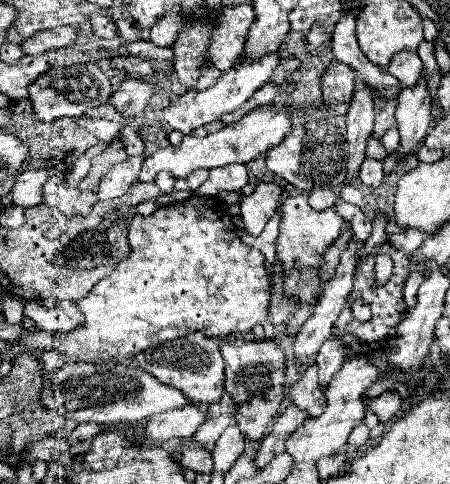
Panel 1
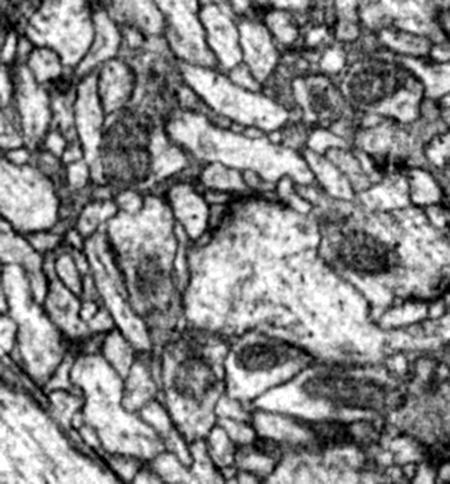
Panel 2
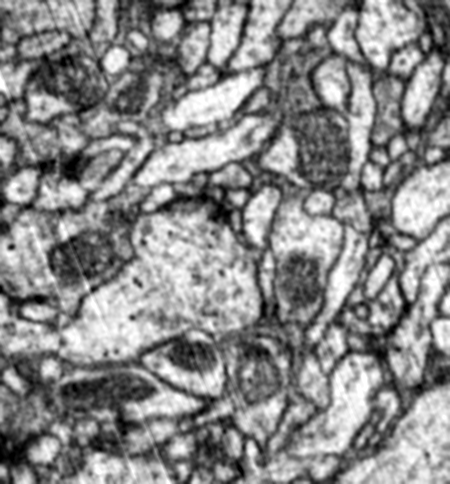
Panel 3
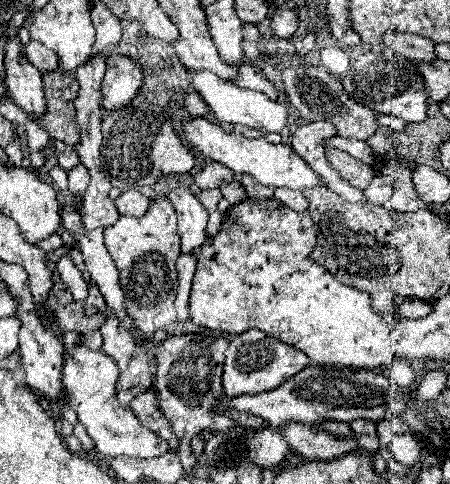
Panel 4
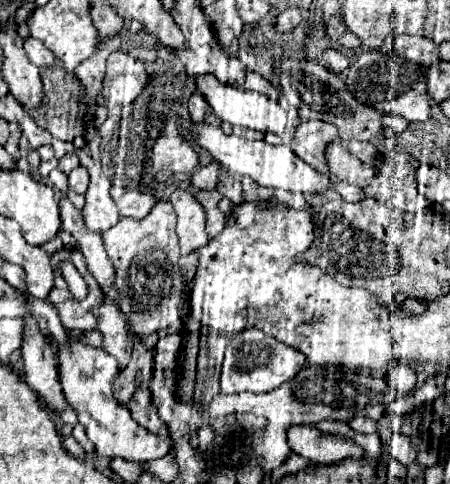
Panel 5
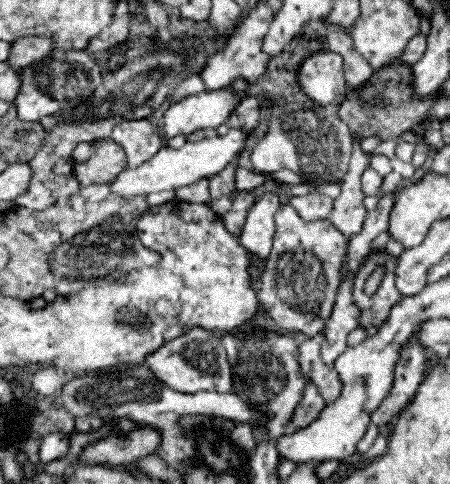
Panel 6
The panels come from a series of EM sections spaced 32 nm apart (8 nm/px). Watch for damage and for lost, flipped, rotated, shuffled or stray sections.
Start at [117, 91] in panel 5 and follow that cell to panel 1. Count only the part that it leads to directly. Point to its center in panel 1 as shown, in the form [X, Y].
[338, 81]

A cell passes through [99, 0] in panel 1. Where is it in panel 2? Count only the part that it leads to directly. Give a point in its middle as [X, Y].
[344, 0]

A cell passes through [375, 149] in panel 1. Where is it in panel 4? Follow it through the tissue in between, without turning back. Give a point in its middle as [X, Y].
[68, 160]

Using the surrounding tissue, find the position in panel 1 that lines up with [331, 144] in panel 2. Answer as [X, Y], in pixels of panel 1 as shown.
[118, 144]

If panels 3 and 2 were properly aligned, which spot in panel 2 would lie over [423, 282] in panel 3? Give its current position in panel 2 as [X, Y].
[26, 282]

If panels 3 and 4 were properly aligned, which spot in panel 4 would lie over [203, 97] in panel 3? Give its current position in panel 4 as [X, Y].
[246, 97]

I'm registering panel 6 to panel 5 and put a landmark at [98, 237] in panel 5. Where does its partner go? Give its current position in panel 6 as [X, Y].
[351, 237]

